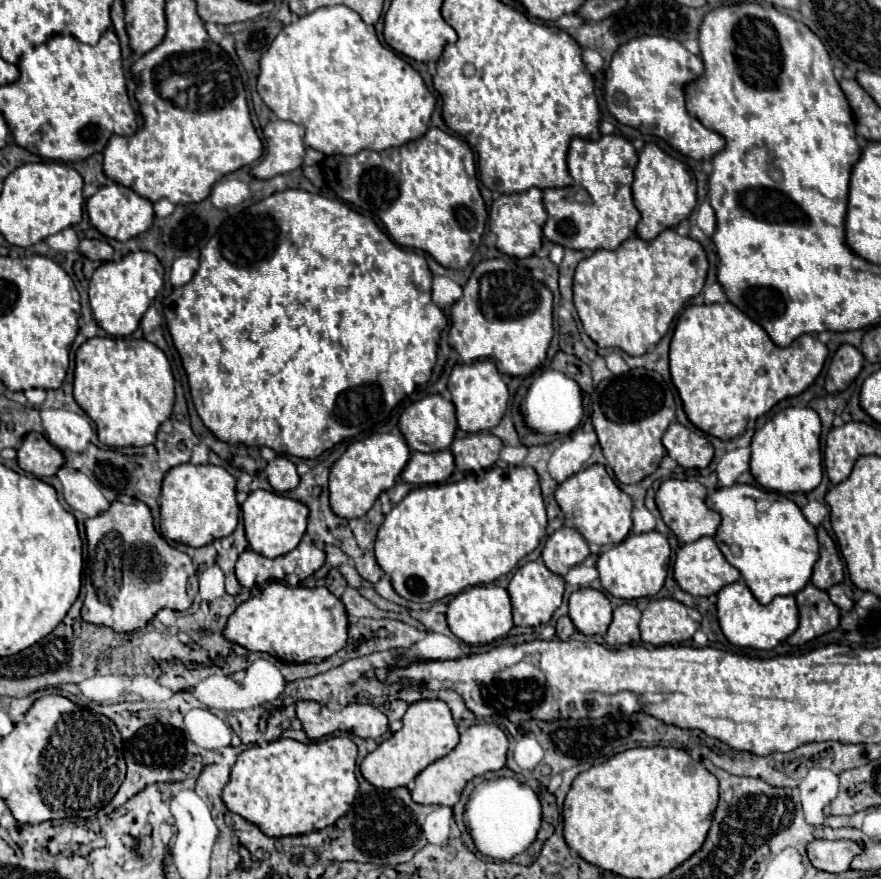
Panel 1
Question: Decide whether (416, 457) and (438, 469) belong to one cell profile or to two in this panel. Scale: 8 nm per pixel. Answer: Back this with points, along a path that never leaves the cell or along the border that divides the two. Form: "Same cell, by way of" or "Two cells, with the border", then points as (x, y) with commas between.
Same cell, by way of (431, 461), (436, 469)

